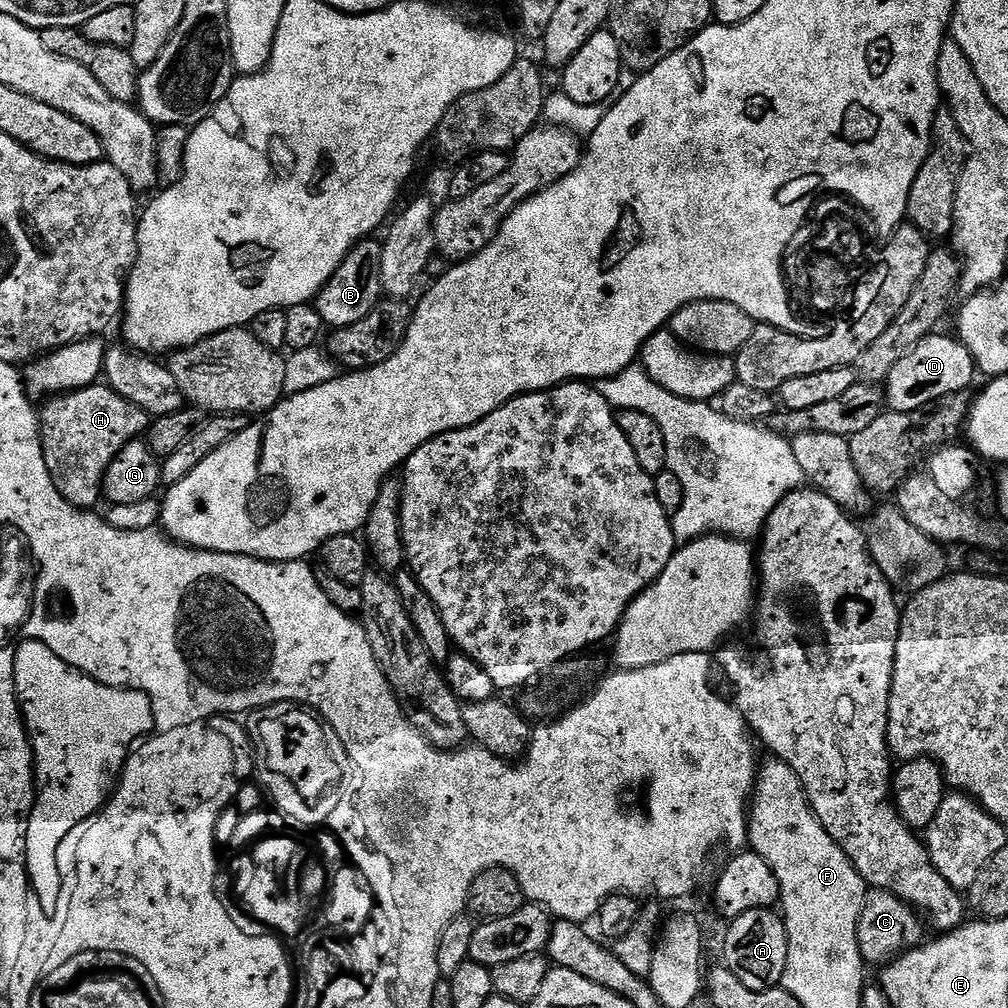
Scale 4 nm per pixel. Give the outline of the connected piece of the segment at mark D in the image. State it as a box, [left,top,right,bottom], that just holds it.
[883,334,978,411]

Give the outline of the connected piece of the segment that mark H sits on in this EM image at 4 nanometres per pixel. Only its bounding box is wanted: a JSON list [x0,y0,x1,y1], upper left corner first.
[39,383,150,509]

